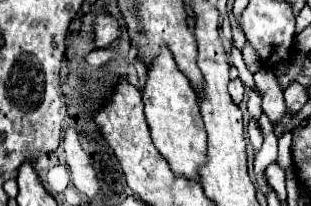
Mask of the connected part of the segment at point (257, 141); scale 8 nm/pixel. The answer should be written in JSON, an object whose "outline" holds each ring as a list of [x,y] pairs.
{"outline":[[[250,117],[250,121],[248,121],[248,139],[250,139],[250,145],[256,155],[264,143],[264,137],[262,137],[262,131],[258,129],[258,121],[254,117]]]}

